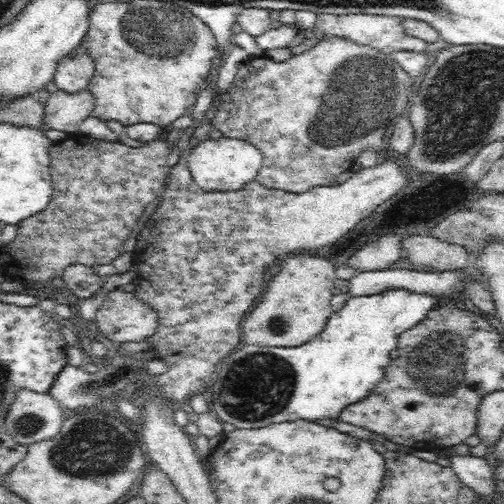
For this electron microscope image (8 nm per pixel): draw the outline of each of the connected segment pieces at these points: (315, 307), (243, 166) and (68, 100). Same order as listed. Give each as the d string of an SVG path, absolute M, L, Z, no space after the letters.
M296 254L281 264L277 275L269 276L266 292L241 322L243 343L254 346L300 346L318 336L334 312L331 305L336 272L332 262L314 254Z
M223 136L200 142L191 150L186 164L190 169L191 180L200 188L206 192L226 192L241 189L247 182L254 181L263 164L263 155L251 142Z
M87 89L74 94L58 90L50 93L45 103L43 127L77 135L81 122L92 116L94 108L94 96Z

